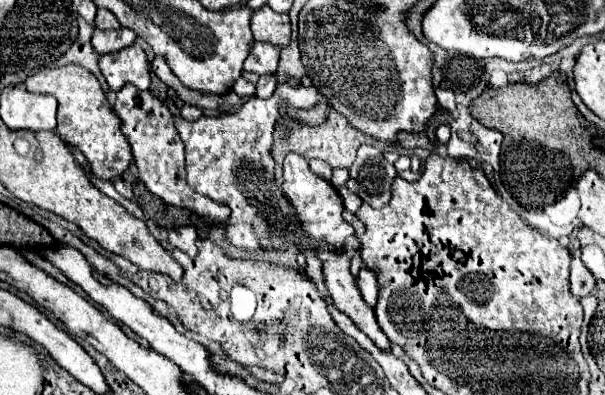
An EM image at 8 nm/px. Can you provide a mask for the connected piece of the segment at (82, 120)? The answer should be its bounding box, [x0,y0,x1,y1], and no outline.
[25,64,135,180]

